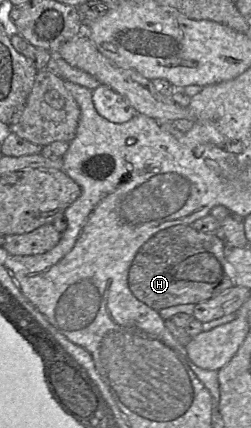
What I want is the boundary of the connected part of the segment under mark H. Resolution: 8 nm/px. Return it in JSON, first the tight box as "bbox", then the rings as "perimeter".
{"bbox":[128,225,233,311],"perimeter":[[[176,225],[162,230],[145,242],[129,268],[128,285],[133,295],[156,311],[179,305],[198,304],[233,287],[231,266],[226,260],[227,247],[215,233],[198,232],[191,225]]]}

